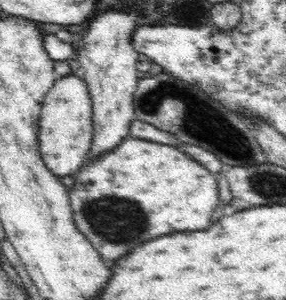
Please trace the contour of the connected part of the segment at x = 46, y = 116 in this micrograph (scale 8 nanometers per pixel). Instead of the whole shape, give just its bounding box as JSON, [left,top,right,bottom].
[39,74,93,176]

